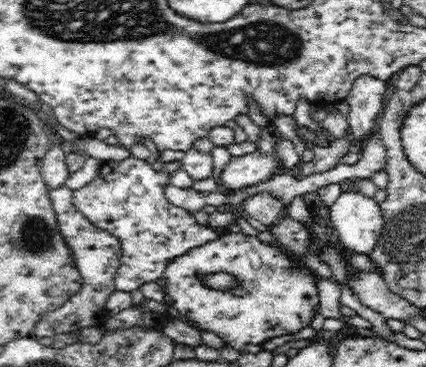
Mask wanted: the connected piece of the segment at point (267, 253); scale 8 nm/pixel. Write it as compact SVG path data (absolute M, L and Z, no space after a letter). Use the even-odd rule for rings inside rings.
M285 212L278 221L272 225L272 227L268 227L268 230L272 233L272 236L276 238L276 241L280 243L280 246L277 246L276 244L268 244L264 243L261 240L258 239L258 237L255 236L246 236L241 231L238 233L225 233L222 234L218 239L208 242L207 244L201 245L200 247L195 247L192 249L189 249L184 255L175 257L173 260L170 260L167 263L166 269L163 273L163 278L166 279L166 284L163 285L164 291L165 291L165 305L172 307L174 311L178 311L182 317L186 317L186 321L192 325L194 329L203 329L206 331L212 331L212 333L216 333L218 337L221 337L226 345L233 347L237 351L241 351L244 349L245 345L248 345L248 343L252 343L252 345L262 345L269 339L272 339L273 337L280 337L280 335L286 335L286 334L292 334L300 331L301 329L304 329L304 327L310 326L310 323L312 321L313 315L318 312L319 309L319 297L318 297L318 288L316 287L316 275L313 275L311 271L309 271L309 268L306 267L306 269L300 269L298 267L297 263L292 263L291 261L288 261L288 257L300 257L298 253L308 253L309 248L311 244L313 243L311 239L309 239L309 229L306 229L302 225L302 223L298 223L298 221L294 221L290 216L288 216L288 213ZM212 272L230 272L236 276L236 280L238 280L238 287L236 289L228 289L228 291L218 291L215 289L212 289L211 287L206 287L200 280L199 277L202 274L211 274Z

